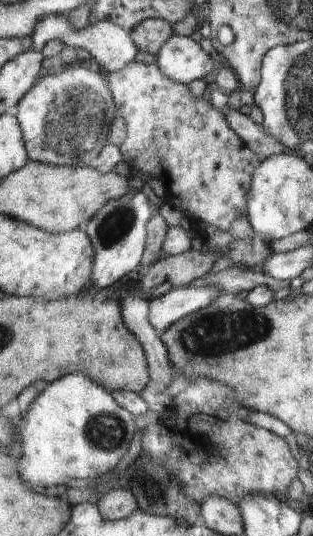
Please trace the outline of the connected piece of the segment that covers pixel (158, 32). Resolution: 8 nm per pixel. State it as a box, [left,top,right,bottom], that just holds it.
[130,18,175,54]

